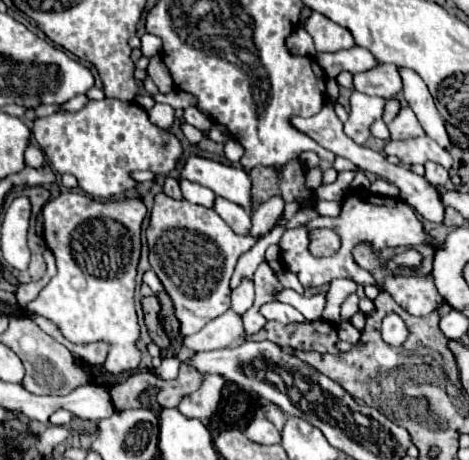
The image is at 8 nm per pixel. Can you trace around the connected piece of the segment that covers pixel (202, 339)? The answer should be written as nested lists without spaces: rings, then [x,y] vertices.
[[[228,310],[226,314],[210,320],[200,332],[186,336],[184,346],[194,352],[218,350],[218,348],[228,348],[242,336],[244,336],[242,316],[236,314],[234,310]]]

